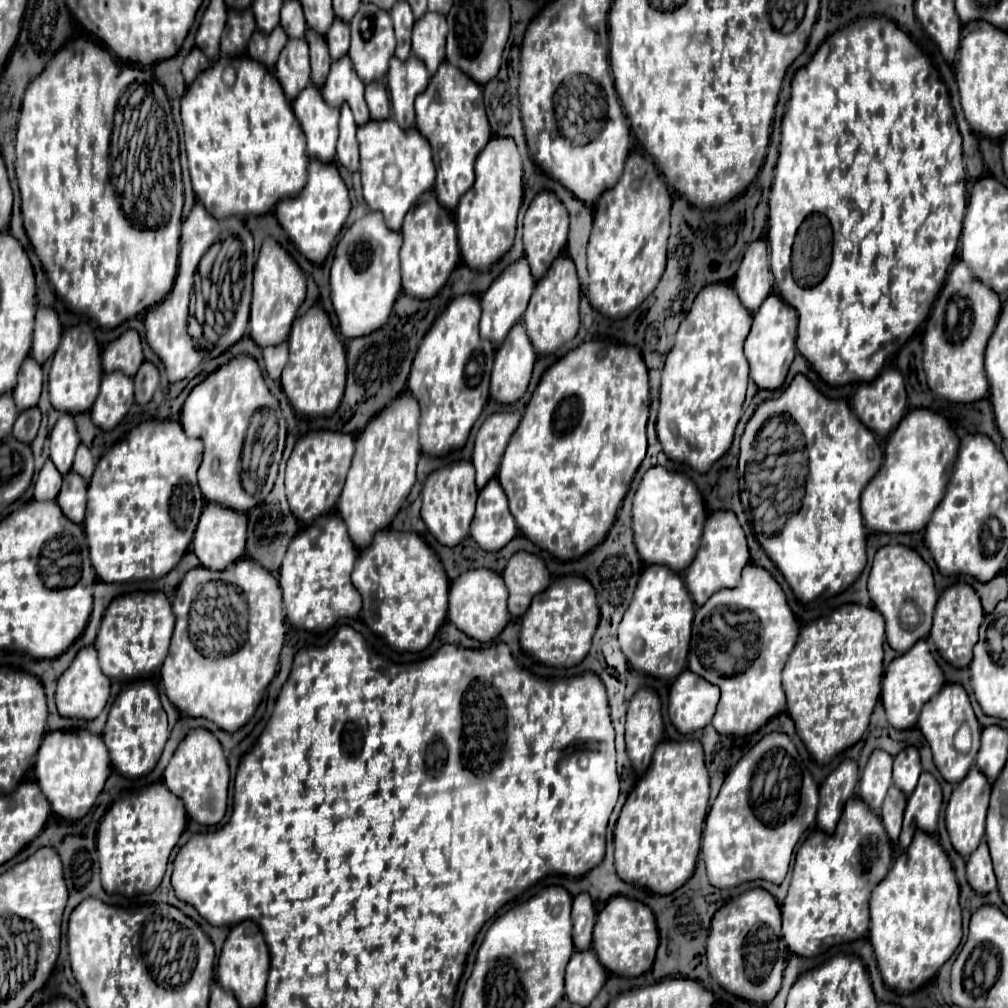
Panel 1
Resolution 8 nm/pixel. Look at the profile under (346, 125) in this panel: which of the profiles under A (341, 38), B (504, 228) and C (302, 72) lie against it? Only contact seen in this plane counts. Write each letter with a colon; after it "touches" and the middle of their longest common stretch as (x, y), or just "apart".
A: apart
B: apart
C: apart

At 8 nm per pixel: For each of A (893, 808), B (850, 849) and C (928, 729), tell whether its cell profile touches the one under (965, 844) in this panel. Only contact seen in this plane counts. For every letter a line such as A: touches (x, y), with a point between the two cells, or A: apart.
A: apart
B: apart
C: touches (965, 774)

